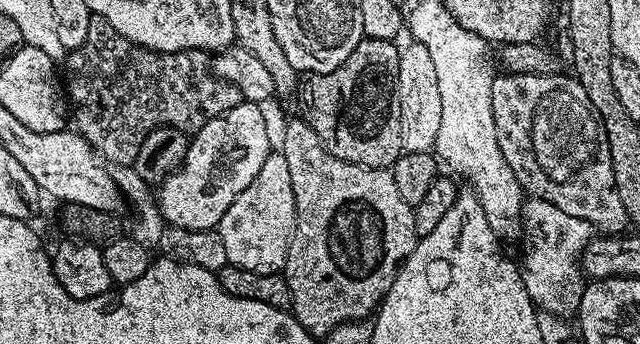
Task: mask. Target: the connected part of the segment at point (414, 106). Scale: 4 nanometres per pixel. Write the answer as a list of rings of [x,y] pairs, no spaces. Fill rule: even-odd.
[[[410,41],[409,46],[402,45],[400,47],[401,55],[399,56],[399,76],[397,77],[397,103],[399,104],[399,124],[401,125],[401,149],[404,153],[423,152],[424,150],[432,151],[436,144],[436,136],[439,133],[439,123],[443,120],[443,103],[439,96],[439,80],[435,80],[435,64],[431,61],[431,52],[427,52],[427,48],[423,48],[423,44]]]

